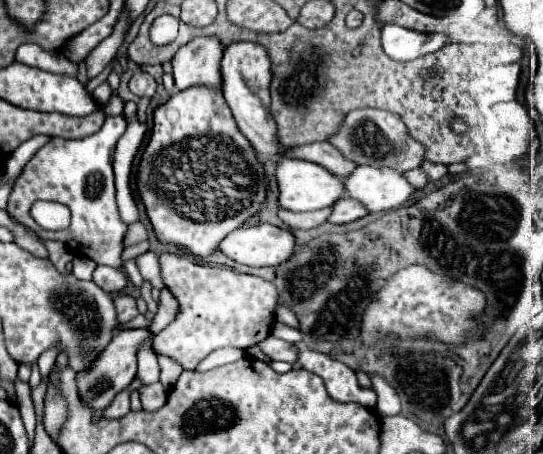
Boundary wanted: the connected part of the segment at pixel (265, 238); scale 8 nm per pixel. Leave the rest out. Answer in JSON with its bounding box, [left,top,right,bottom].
[219,223,295,267]

